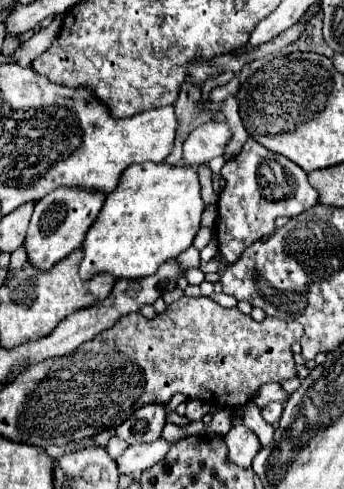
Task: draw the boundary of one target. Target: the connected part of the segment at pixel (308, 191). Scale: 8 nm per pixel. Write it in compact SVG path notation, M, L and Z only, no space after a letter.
M248 138L236 158L224 164L220 174L226 180L226 188L218 200L216 234L218 250L228 264L236 262L250 244L268 236L278 216L292 218L318 204L318 192L310 186L306 172L286 156L266 150L252 138Z

